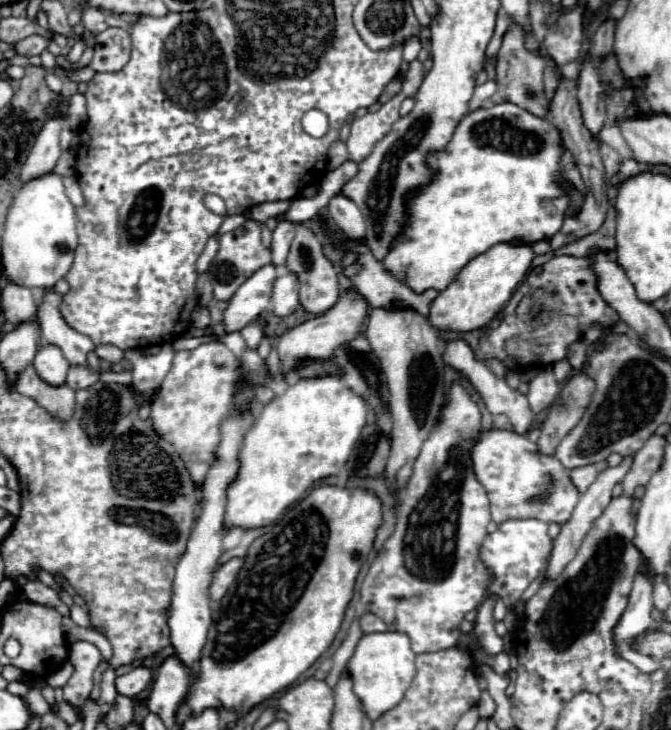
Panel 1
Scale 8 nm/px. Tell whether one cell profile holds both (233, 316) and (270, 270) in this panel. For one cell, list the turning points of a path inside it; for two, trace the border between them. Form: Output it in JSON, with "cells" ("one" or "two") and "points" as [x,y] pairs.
{"cells":"one","points":[[238,301]]}

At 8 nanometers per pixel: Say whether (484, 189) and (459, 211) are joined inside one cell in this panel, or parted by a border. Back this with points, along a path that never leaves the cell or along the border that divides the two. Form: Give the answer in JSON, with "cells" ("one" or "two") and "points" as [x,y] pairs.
{"cells":"one","points":[[474,198]]}

